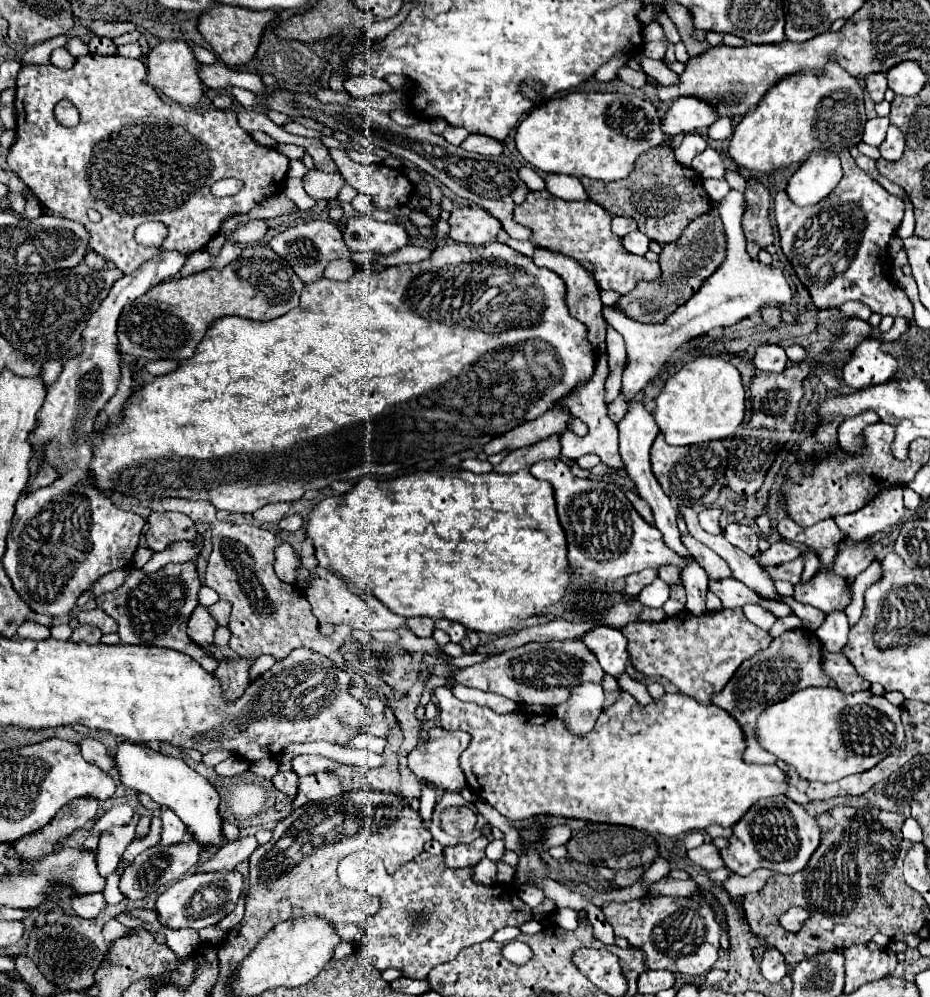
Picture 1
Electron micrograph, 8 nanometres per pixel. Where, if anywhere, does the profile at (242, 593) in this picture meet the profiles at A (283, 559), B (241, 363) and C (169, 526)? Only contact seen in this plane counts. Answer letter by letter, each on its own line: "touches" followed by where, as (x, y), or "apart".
A: touches (274, 568)
B: touches (193, 500)
C: touches (185, 514)

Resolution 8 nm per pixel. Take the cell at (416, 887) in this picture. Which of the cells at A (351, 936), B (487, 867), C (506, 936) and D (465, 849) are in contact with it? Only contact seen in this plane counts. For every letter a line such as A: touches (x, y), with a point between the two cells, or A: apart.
A: touches (362, 933)
B: touches (479, 881)
C: touches (503, 927)
D: touches (454, 867)

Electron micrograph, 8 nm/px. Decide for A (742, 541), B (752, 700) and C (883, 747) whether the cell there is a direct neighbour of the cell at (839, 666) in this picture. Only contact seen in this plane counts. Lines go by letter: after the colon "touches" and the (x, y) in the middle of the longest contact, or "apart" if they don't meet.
A: apart
B: touches (823, 669)
C: touches (848, 692)

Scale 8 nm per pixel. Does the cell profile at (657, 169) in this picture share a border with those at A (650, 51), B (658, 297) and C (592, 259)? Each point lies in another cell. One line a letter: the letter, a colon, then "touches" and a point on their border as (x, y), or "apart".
A: apart
B: touches (688, 224)
C: touches (602, 206)

